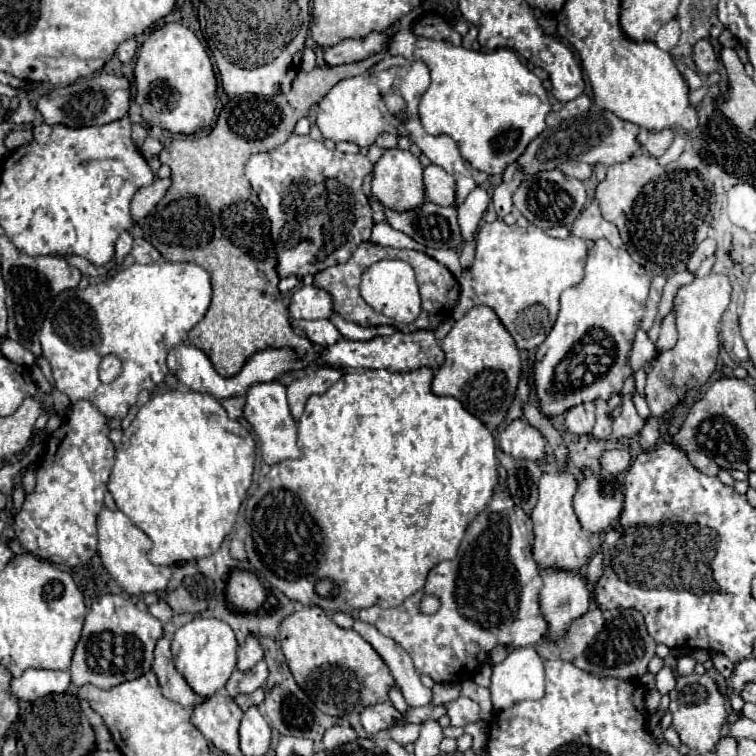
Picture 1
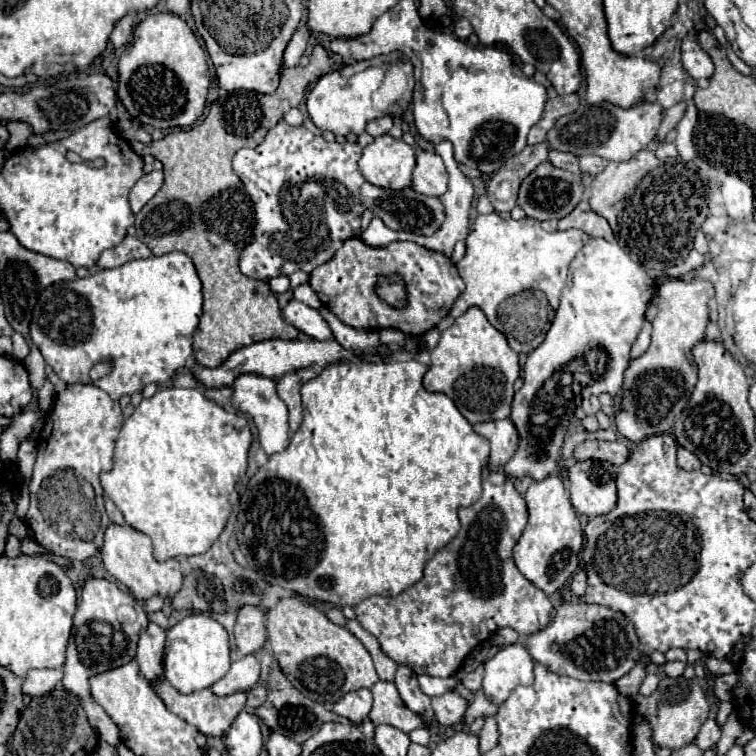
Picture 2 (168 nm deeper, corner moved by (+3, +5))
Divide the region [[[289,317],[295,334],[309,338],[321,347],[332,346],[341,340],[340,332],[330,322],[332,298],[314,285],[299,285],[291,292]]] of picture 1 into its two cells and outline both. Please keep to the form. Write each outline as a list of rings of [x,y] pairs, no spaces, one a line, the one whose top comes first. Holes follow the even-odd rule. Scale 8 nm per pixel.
[[[299,285],[291,292],[289,317],[291,319],[329,319],[333,313],[332,298],[328,292],[314,285]]]
[[[291,319],[291,326],[295,334],[309,338],[310,342],[314,345],[319,344],[321,347],[332,346],[341,340],[340,332],[330,319]]]

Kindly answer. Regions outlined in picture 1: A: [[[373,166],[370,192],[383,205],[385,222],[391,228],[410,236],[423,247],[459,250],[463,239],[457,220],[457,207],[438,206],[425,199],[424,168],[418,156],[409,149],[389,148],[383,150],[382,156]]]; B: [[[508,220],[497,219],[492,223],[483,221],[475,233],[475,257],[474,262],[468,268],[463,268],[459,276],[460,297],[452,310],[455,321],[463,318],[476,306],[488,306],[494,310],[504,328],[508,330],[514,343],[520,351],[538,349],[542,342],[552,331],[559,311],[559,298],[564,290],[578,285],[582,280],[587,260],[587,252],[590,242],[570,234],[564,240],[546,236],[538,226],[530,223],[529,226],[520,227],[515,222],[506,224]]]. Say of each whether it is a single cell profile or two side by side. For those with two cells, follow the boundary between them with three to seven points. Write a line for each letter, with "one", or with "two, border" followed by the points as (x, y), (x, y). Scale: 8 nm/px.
A: two, border (426, 200), (403, 211), (386, 206), (383, 207)
B: one

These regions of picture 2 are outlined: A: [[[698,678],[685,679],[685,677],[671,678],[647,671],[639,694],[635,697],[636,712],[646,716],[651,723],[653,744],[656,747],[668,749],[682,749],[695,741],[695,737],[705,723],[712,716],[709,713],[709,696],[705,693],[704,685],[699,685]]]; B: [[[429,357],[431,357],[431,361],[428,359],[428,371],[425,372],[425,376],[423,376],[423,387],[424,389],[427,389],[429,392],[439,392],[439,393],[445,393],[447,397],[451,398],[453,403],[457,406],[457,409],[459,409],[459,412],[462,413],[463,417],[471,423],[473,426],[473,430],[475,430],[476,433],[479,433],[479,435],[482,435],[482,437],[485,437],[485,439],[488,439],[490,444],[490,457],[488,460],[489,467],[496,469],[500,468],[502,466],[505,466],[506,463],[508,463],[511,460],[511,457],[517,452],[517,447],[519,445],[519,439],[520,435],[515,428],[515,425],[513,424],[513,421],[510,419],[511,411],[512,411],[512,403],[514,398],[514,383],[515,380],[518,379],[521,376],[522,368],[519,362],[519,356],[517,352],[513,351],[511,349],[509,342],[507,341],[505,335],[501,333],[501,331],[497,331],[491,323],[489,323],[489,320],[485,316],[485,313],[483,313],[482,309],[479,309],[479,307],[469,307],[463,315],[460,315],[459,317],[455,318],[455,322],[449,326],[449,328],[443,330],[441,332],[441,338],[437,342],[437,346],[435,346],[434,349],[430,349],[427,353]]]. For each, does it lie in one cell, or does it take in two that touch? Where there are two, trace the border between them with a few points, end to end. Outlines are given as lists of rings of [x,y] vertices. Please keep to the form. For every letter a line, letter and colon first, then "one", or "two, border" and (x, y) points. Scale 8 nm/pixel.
A: two, border (662, 676), (652, 692), (648, 695), (639, 694)
B: two, border (509, 418), (486, 420), (472, 425)

